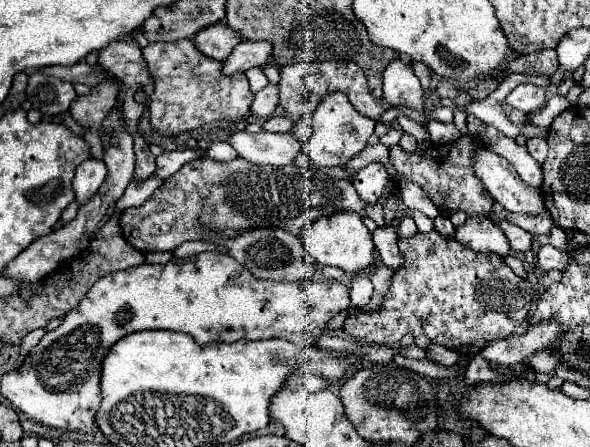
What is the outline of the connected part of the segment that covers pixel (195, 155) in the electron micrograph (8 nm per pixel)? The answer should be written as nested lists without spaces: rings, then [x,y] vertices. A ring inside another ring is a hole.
[[[176,149],[176,151],[164,151],[160,157],[156,157],[156,171],[154,175],[158,179],[166,179],[174,171],[178,171],[184,163],[200,159],[202,155],[196,149]]]

